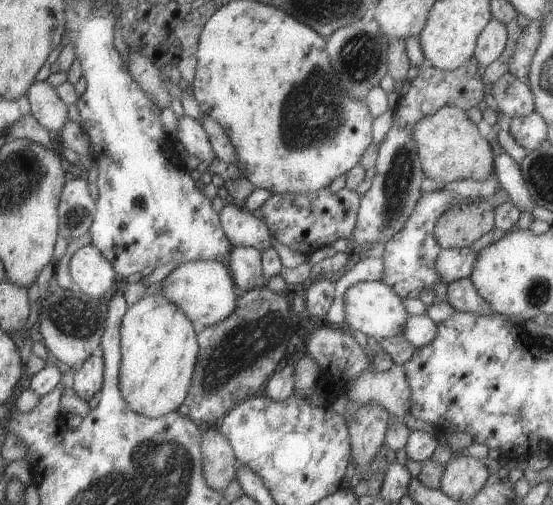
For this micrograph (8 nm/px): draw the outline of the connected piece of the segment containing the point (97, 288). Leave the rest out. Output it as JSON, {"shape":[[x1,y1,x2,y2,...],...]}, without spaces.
{"shape":[[92,243,79,248,71,256,68,274,78,287,78,292,97,300,107,297,118,280,111,264]]}

